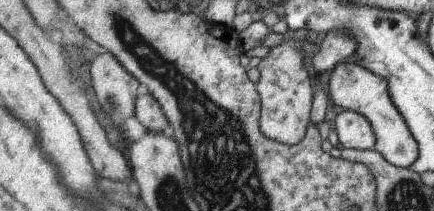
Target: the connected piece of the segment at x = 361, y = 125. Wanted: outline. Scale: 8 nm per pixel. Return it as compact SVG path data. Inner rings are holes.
M345 109L336 115L333 127L344 148L356 150L374 148L376 136L370 121L363 114Z

